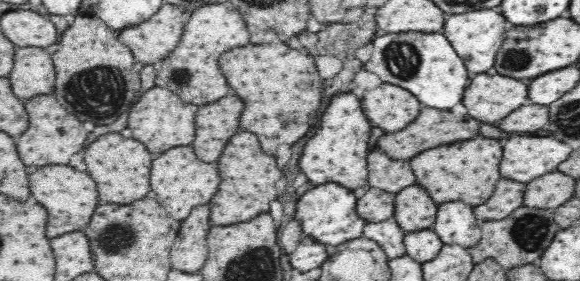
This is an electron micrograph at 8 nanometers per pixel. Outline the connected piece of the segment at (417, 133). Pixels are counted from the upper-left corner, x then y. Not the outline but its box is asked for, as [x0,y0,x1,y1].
[378,106,480,160]

